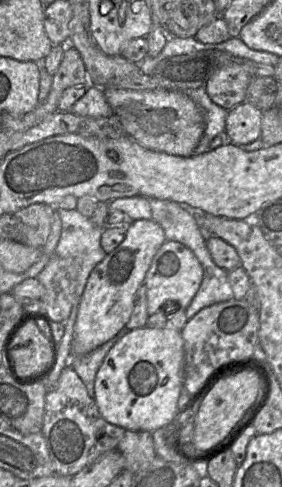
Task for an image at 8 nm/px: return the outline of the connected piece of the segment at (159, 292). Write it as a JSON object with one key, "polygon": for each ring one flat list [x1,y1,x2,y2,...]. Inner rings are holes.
{"polygon":[[166,240,153,257,144,279,149,316,156,312,164,312,166,303,172,303,170,305,175,306,171,310,166,310,165,314,185,311,197,293,202,279,203,268,195,254,178,241]]}

